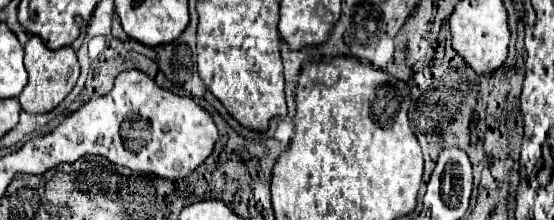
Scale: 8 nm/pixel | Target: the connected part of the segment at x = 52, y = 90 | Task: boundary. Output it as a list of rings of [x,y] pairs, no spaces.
[[[30,37],[28,43],[24,45],[24,65],[30,75],[28,85],[22,89],[18,95],[20,105],[26,113],[48,113],[52,111],[58,103],[66,99],[66,95],[74,89],[78,81],[78,59],[72,47],[62,47],[62,49],[48,49],[40,37]]]

